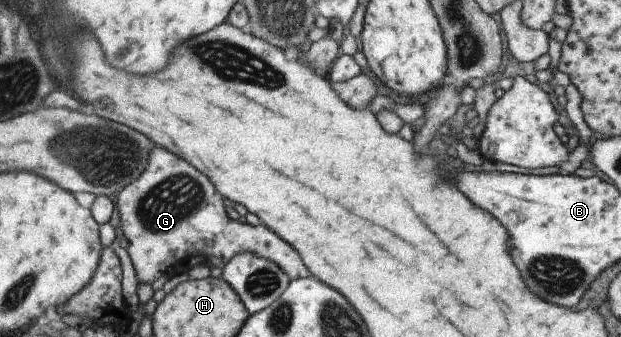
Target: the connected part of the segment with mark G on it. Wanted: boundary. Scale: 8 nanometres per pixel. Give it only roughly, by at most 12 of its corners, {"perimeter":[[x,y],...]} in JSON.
{"perimeter":[[158,146],[119,190],[137,286],[238,253],[310,276],[266,228],[230,219],[204,174]]}

